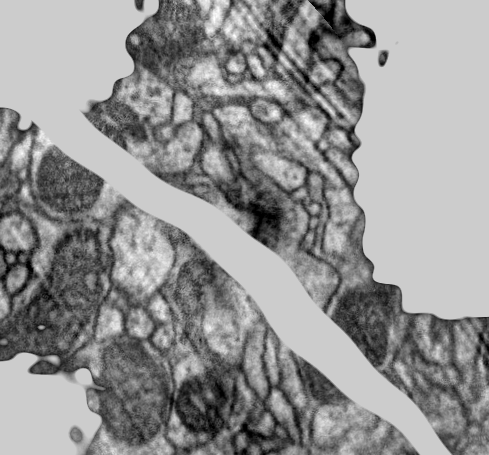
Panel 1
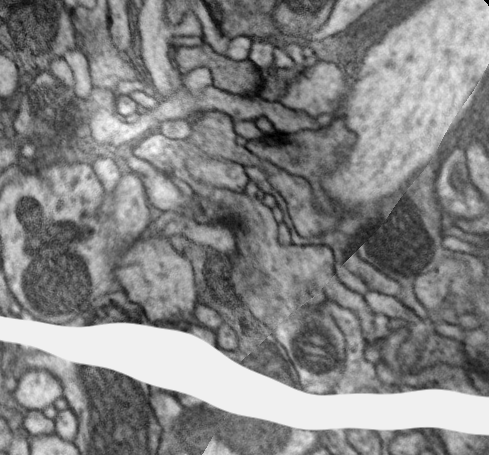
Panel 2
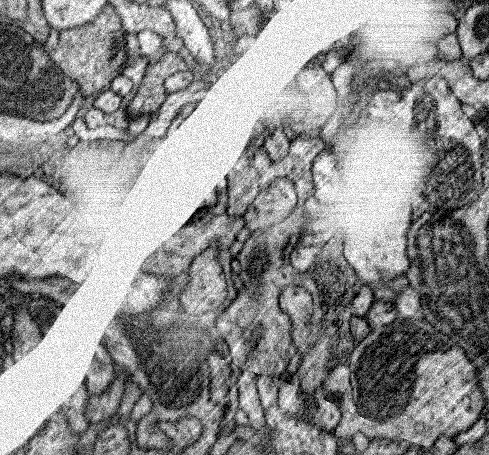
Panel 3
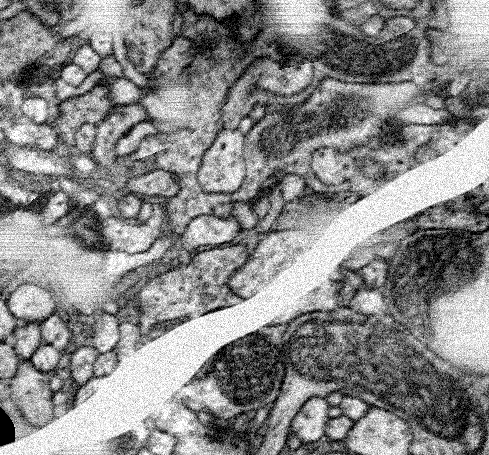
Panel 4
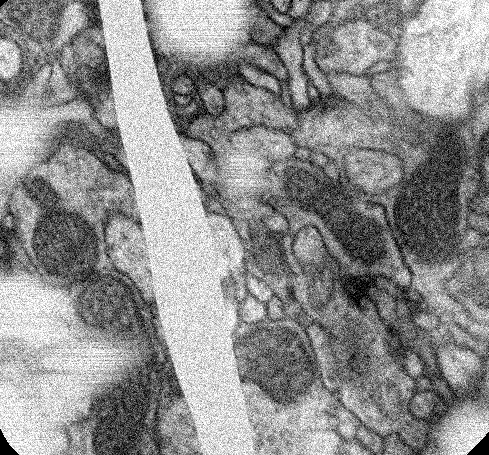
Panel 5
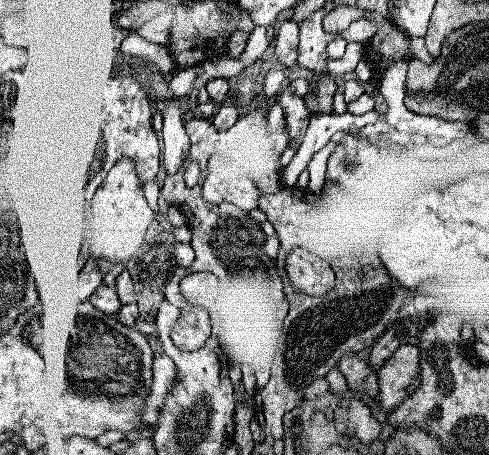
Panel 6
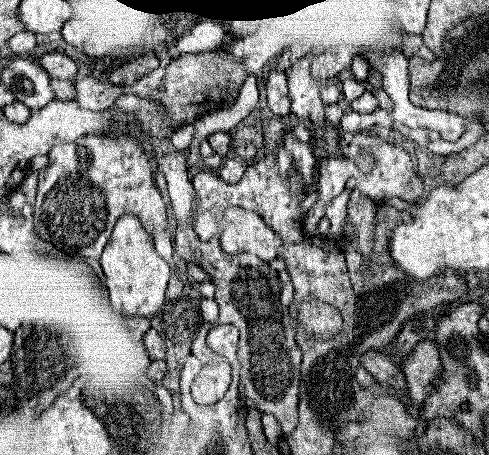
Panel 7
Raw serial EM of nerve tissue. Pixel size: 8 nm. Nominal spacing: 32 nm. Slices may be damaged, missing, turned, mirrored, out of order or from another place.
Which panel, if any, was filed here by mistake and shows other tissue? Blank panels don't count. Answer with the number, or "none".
none

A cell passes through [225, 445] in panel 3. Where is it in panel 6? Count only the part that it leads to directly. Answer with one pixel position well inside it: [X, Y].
[257, 432]

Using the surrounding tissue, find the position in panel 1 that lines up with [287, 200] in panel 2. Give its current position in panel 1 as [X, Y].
[332, 214]

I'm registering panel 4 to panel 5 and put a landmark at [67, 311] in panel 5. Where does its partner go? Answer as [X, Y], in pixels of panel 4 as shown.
[302, 393]

